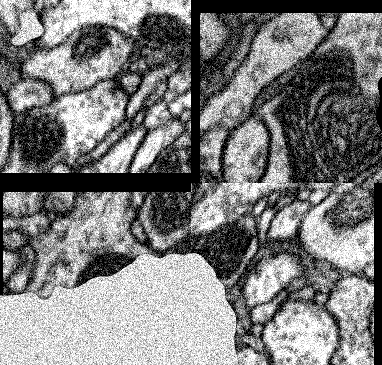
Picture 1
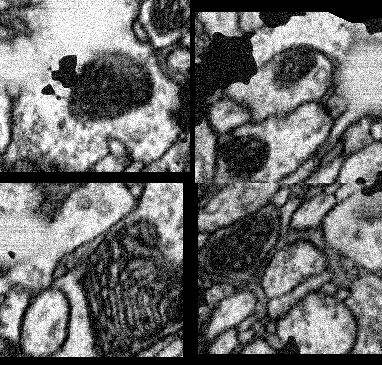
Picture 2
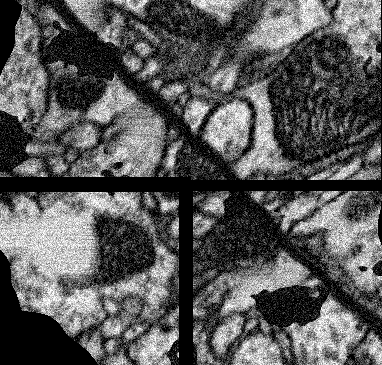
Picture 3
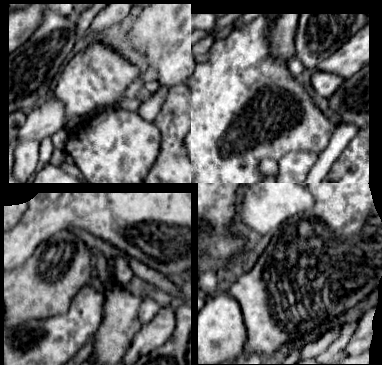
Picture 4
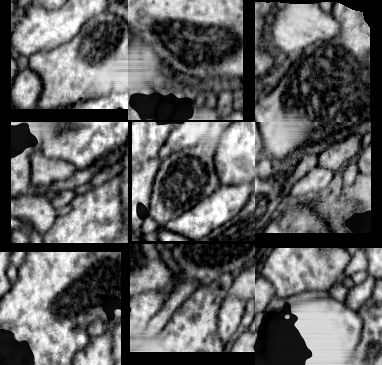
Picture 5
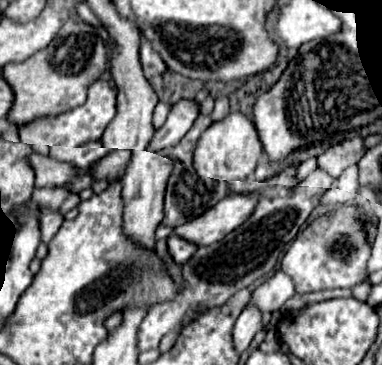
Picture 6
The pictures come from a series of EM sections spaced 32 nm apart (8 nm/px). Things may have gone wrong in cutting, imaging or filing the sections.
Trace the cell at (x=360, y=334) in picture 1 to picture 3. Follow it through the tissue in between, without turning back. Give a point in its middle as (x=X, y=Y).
(x=381, y=351)

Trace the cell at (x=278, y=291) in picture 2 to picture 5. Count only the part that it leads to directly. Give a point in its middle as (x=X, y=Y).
(x=309, y=259)

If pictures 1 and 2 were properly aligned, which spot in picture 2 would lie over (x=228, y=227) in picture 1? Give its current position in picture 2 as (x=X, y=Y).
(x=247, y=221)

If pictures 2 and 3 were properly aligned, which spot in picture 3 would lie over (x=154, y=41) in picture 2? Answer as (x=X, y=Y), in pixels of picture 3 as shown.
(x=161, y=207)

